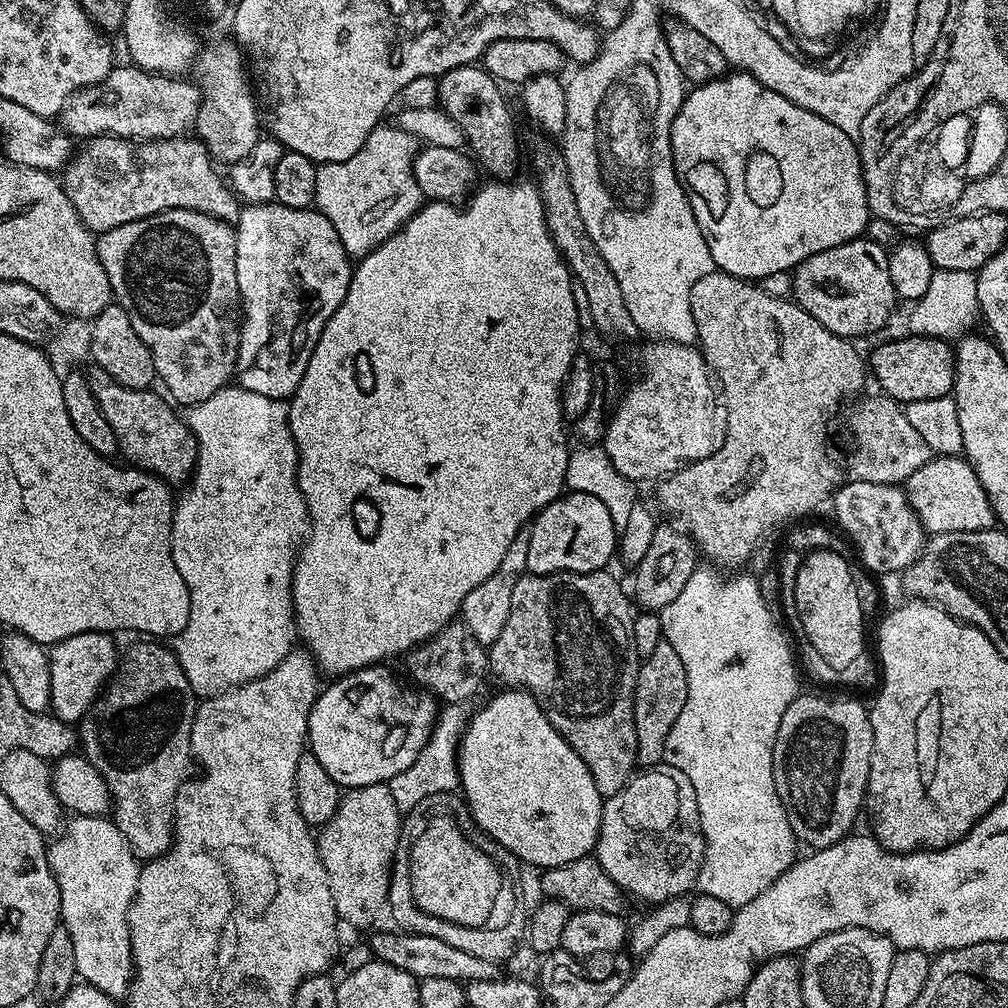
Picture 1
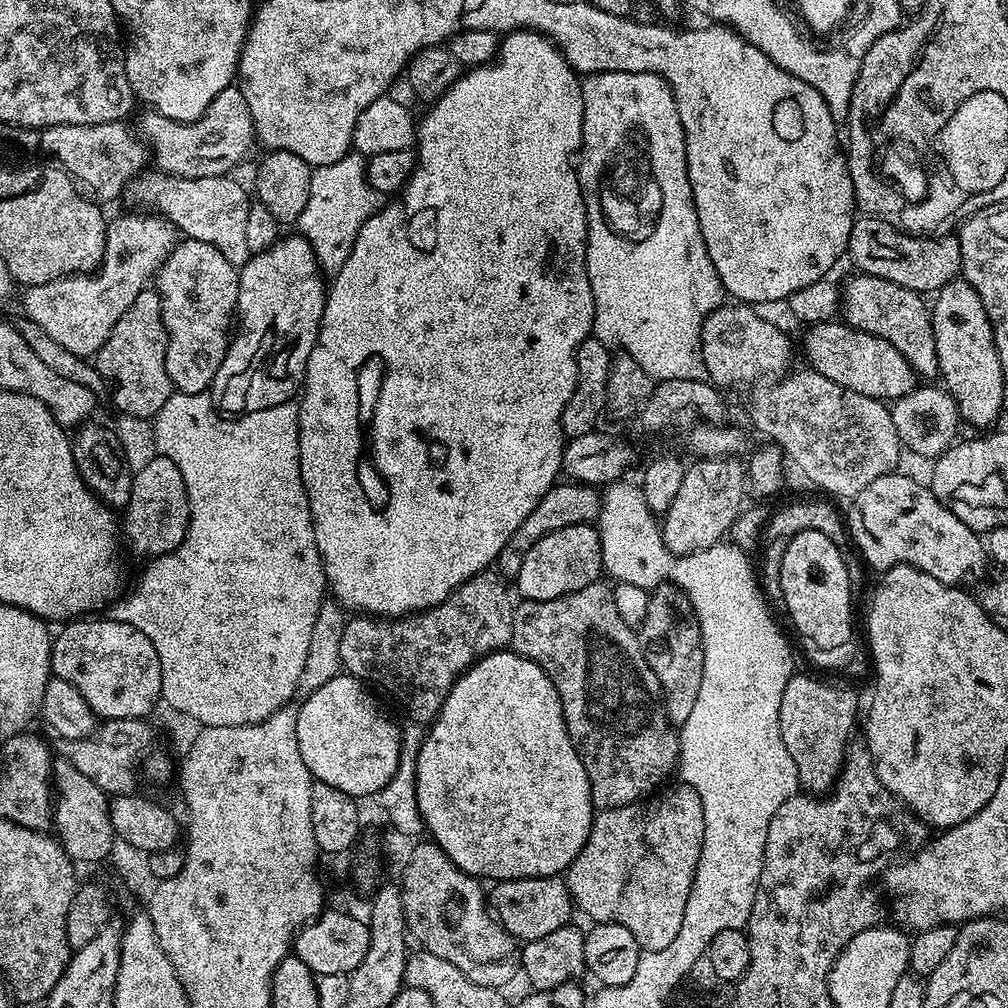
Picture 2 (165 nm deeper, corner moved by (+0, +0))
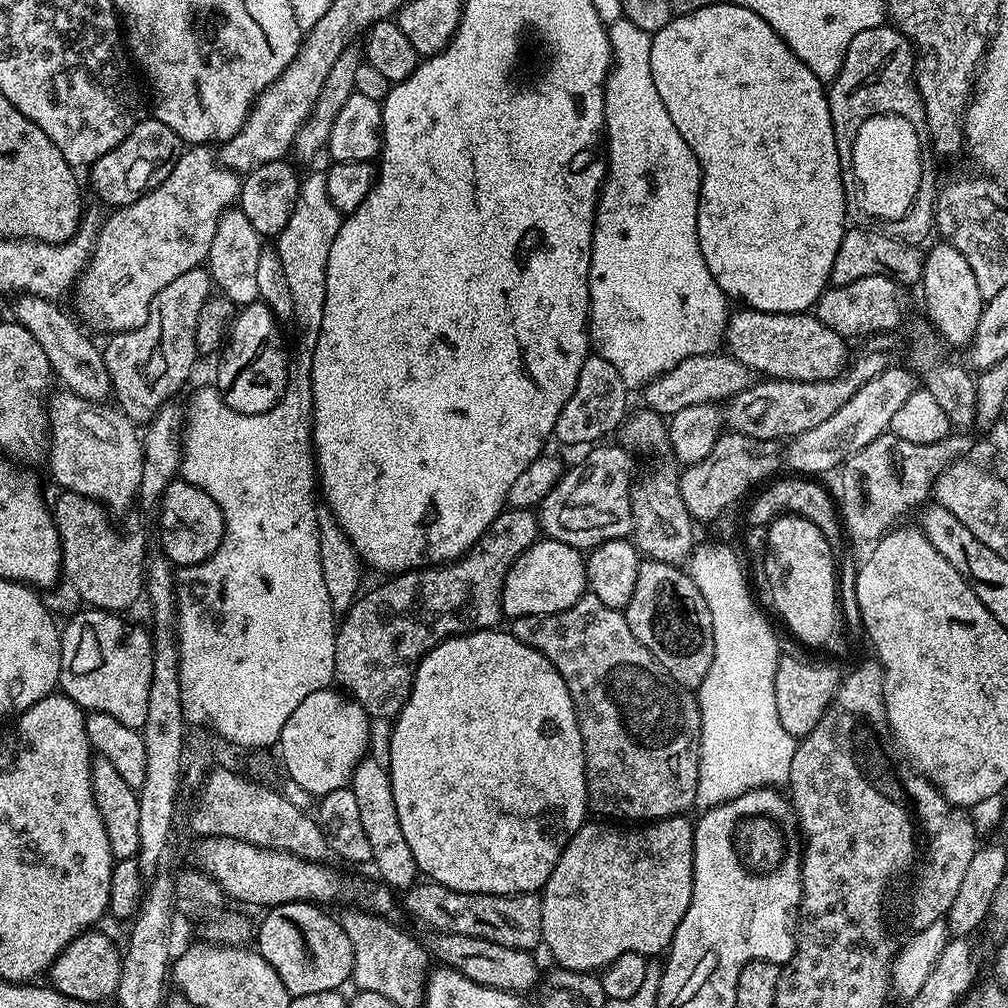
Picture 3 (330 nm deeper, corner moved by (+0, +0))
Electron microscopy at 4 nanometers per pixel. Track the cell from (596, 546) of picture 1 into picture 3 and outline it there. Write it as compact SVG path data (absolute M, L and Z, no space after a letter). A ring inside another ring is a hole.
M537 539L510 566L502 586L504 616L549 616L574 606L588 588L588 569L583 551L566 542Z

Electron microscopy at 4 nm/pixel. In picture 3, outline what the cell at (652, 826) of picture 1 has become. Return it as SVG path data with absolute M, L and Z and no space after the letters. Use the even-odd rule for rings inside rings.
M687 815L666 816L663 820L645 823L643 826L613 826L608 822L596 822L592 824L585 822L570 838L570 842L562 850L550 878L544 883L539 893L540 905L542 906L542 934L540 939L543 947L548 947L550 955L556 959L555 963L562 968L569 968L575 972L599 973L614 958L618 958L627 952L637 952L645 958L656 958L656 955L663 953L671 944L674 934L678 930L678 922L682 922L682 914L690 906L692 897L692 867L694 866L694 824Z

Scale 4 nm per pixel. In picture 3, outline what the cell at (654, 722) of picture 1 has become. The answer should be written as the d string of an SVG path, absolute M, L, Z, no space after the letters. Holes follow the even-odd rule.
M641 559L638 570L638 582L634 582L634 594L630 594L628 607L623 609L630 630L652 657L664 668L664 671L676 681L681 689L699 689L700 683L710 670L710 662L714 662L714 622L710 614L710 606L706 606L706 598L694 586L691 576L683 567L667 564L661 560Z

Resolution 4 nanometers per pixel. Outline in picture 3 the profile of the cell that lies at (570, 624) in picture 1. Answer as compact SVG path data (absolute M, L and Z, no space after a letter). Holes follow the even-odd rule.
M585 594L580 597L578 602L574 602L574 606L570 606L566 610L561 612L555 612L549 616L517 616L511 621L510 631L513 636L517 636L523 644L530 646L534 650L538 650L542 655L546 657L548 661L554 666L554 670L558 670L558 674L562 674L562 682L566 682L566 690L570 690L570 698L574 702L574 710L576 711L576 717L578 718L578 730L582 734L582 746L584 747L584 773L586 774L586 786L588 787L588 806L593 813L597 812L597 817L611 818L616 822L655 822L657 820L663 820L666 816L679 816L687 813L688 807L693 807L696 804L696 795L698 794L698 766L700 765L700 702L699 699L692 698L692 700L680 700L681 693L678 691L678 685L664 668L656 661L650 654L650 650L646 650L646 646L642 646L642 642L638 642L638 638L634 638L634 634L630 630L628 620L624 617L623 611L619 608L611 608L606 606L606 602L602 602L597 596L591 594Z

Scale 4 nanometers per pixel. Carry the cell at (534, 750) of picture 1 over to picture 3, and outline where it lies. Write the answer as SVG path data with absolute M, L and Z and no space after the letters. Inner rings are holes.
M489 630L486 632L468 632L465 636L451 636L443 640L438 646L431 648L427 654L420 659L416 665L416 673L412 679L412 689L408 695L408 701L402 706L402 710L391 721L392 733L390 734L390 760L388 766L388 777L390 786L394 790L394 810L398 810L398 822L402 825L402 834L410 845L410 851L414 853L414 862L421 873L424 872L429 881L434 884L446 886L451 892L481 892L482 894L498 894L499 896L523 896L525 894L536 894L544 887L544 883L550 878L558 858L564 847L574 838L574 834L585 824L589 815L588 787L586 786L586 774L584 773L584 747L582 746L582 734L578 730L578 718L574 710L574 702L570 698L570 690L566 690L566 682L562 682L562 674L554 670L554 666L538 650L526 646L511 631Z

